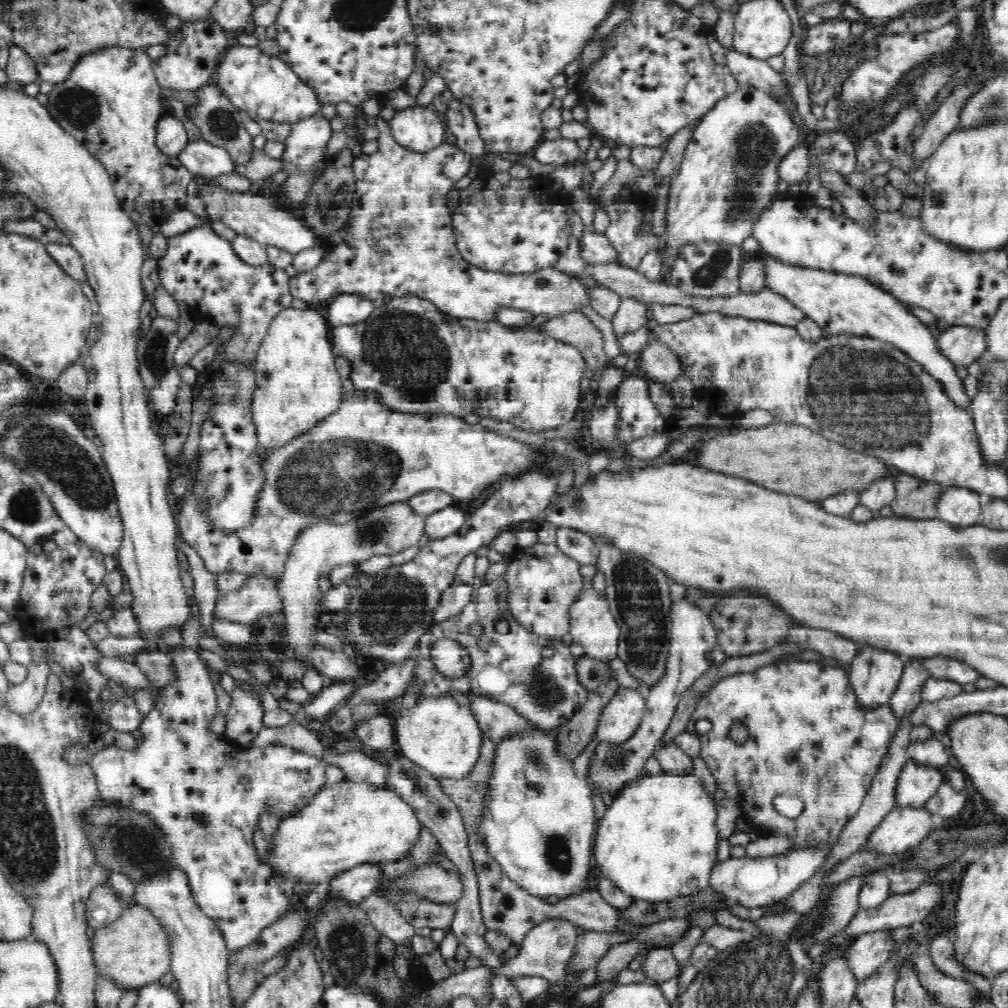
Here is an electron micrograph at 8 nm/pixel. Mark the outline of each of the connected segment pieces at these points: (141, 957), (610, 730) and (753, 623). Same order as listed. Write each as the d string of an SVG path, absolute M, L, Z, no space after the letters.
M134 905L117 921L104 928L95 929L90 941L90 958L96 980L106 980L122 992L139 989L156 983L169 971L170 951L166 942L166 933L158 921L150 916L146 909Z
M620 689L602 713L596 742L598 745L624 745L640 730L646 710L644 696Z
M743 594L720 599L714 614L709 616L718 634L718 645L729 658L746 658L772 650L786 637L788 628L794 625L774 605L760 601L759 598L743 597Z

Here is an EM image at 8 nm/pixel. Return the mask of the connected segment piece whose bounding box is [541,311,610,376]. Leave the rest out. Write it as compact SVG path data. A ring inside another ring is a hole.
M576 311L552 317L545 322L541 332L556 343L578 349L584 362L596 376L600 376L602 370L610 366L610 359L604 351L602 332L590 324L588 317Z

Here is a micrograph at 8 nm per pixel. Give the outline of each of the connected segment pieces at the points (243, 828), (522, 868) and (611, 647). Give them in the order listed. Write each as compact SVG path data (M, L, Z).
M188 648L181 655L174 655L171 651L167 652L171 654L171 656L175 656L176 671L178 671L177 683L173 687L163 688L163 707L161 709L160 707L154 707L150 716L148 716L148 718L143 718L139 730L144 738L141 739L138 746L131 751L115 747L105 747L89 760L88 763L95 774L96 784L98 785L98 790L100 791L104 806L122 809L125 810L125 812L138 813L138 816L146 817L146 820L150 821L150 824L154 825L154 828L158 829L158 832L162 833L162 837L166 840L166 845L170 847L170 852L173 856L172 862L189 876L190 886L193 889L193 899L196 901L196 904L208 918L216 923L216 926L220 929L222 936L225 938L227 947L231 952L234 952L244 948L244 946L248 946L250 942L254 942L254 938L257 934L260 934L260 930L264 930L266 926L270 926L270 924L276 922L278 918L282 918L284 914L291 910L289 900L280 893L276 872L268 863L262 862L256 852L254 834L256 834L256 830L258 830L258 823L260 826L262 817L273 814L270 808L274 808L274 806L280 808L282 812L286 812L287 815L300 813L324 787L325 770L329 764L321 758L288 747L254 748L250 746L246 749L248 754L242 754L242 756L240 756L242 764L238 764L238 766L240 766L242 770L230 770L230 768L232 768L232 762L228 760L224 748L220 748L222 740L218 740L216 735L209 733L209 723L213 720L213 716L218 707L218 701L216 701L214 685L210 680L210 675L204 666L204 662L197 657L197 654L195 654L193 650Z
M532 730L532 736L504 741L497 748L494 778L491 780L491 803L481 824L486 846L504 873L516 885L535 897L556 896L559 900L588 892L588 880L595 875L593 840L597 831L592 788L576 777L573 765L554 756L549 734Z
M591 589L584 592L580 600L574 604L572 614L570 614L570 634L564 636L563 643L568 647L572 644L580 644L585 649L585 656L609 663L618 658L621 637L622 626L610 613L610 605L605 592Z

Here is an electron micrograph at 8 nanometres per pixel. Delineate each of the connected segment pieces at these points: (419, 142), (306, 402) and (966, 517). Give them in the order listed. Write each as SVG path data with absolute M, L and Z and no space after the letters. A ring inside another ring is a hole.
M432 107L408 108L387 115L394 139L406 150L430 154L445 144L445 129Z
M314 307L283 310L268 327L256 362L251 417L260 449L282 446L338 410L345 395L332 350L332 327Z
M968 489L945 490L937 502L937 519L961 529L980 524L985 498Z

